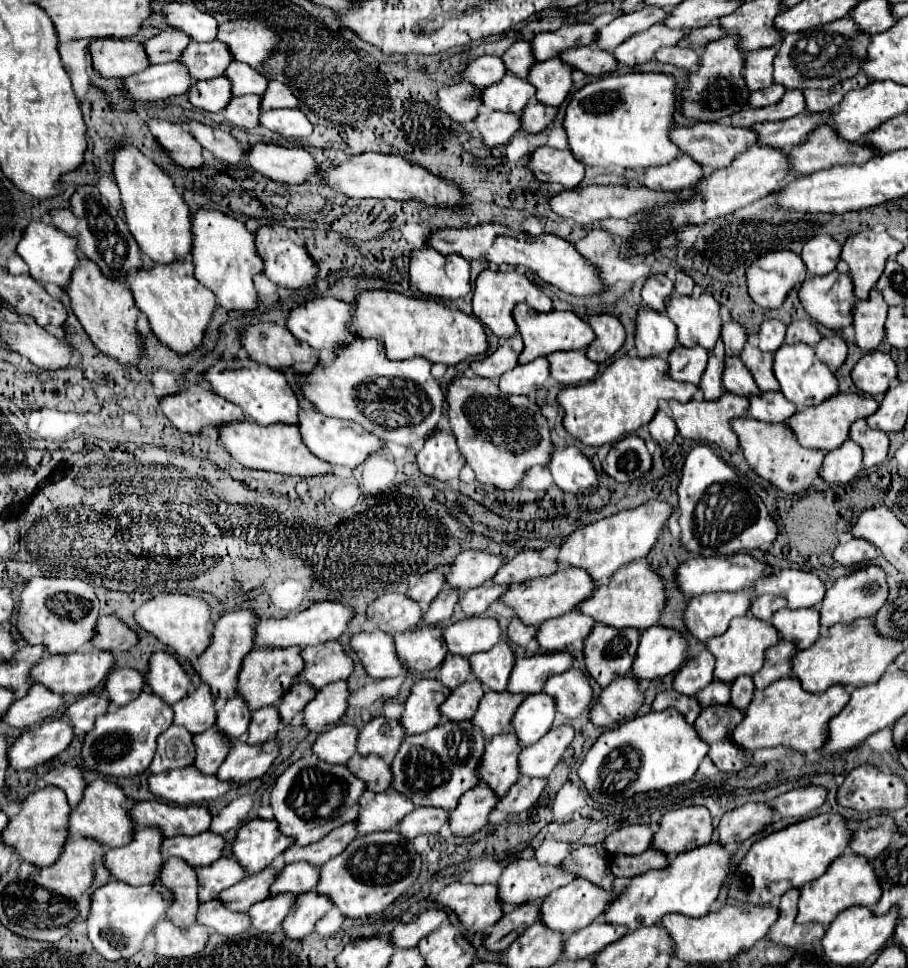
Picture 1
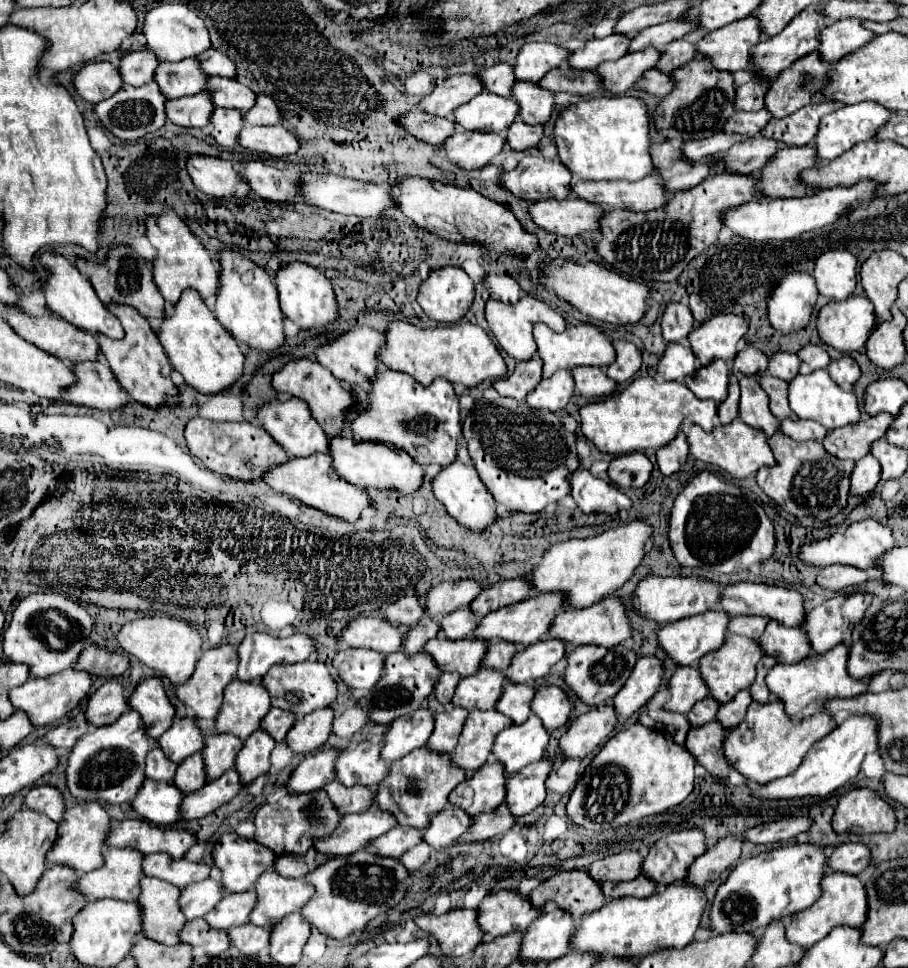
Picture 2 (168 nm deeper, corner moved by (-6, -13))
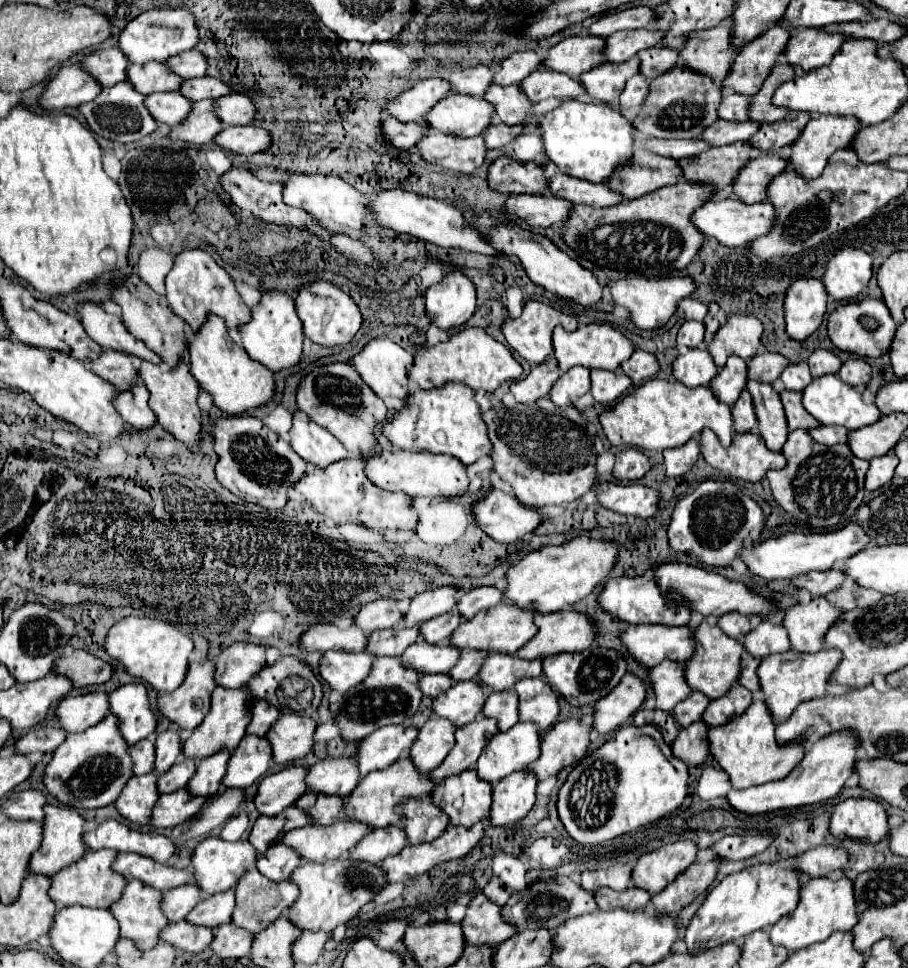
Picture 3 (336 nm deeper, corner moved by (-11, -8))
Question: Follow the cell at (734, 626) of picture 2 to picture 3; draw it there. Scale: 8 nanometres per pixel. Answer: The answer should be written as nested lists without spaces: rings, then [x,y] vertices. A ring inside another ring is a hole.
[[[730,611],[730,613],[726,613],[726,615],[722,615],[722,617],[718,619],[718,627],[720,627],[728,637],[740,641],[740,639],[744,639],[744,635],[746,635],[748,629],[750,629],[750,621],[748,621],[746,615],[742,615],[742,613],[738,613],[738,611]]]

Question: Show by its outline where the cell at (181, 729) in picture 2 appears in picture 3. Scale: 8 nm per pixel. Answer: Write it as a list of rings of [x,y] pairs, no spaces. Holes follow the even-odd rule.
[[[166,729],[156,737],[156,759],[154,759],[154,771],[156,775],[166,773],[178,755],[182,753],[182,741],[178,729]]]

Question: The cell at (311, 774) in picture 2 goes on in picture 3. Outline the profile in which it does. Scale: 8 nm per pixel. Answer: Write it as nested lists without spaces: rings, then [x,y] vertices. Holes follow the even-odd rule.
[[[286,767],[274,775],[268,775],[262,779],[254,805],[260,815],[274,817],[282,809],[290,807],[296,803],[296,799],[306,793],[304,785],[304,775],[308,769],[304,767]]]

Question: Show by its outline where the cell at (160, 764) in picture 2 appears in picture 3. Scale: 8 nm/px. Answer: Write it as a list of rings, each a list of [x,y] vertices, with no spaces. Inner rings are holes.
[[[142,739],[140,743],[134,743],[128,747],[128,753],[132,755],[132,773],[144,775],[152,771],[154,765],[154,743],[150,739]]]

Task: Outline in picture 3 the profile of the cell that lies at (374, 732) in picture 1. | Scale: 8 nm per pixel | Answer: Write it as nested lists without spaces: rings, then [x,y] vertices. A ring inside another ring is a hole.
[[[324,759],[312,765],[306,773],[306,787],[318,795],[338,795],[346,797],[360,781],[356,759]]]

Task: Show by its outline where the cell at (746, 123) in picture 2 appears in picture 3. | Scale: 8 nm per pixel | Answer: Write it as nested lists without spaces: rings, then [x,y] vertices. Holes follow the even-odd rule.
[[[716,121],[704,129],[702,139],[706,143],[712,143],[712,147],[720,147],[736,141],[748,141],[758,131],[758,127],[760,123],[754,123],[754,121],[744,121],[744,123]]]

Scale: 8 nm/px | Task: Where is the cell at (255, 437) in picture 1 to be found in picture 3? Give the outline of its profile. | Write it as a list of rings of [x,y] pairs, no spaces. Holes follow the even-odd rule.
[[[342,459],[326,469],[316,467],[310,475],[304,475],[294,489],[302,493],[318,513],[332,519],[336,525],[360,523],[376,531],[390,529],[390,531],[416,533],[418,513],[412,507],[412,499],[404,493],[390,493],[376,487],[366,477],[362,459]]]

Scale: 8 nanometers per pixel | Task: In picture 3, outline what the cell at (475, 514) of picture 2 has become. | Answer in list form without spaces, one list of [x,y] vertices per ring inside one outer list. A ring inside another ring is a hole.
[[[492,489],[474,505],[474,515],[480,529],[498,543],[520,541],[524,535],[534,533],[544,521],[542,513],[498,489]]]

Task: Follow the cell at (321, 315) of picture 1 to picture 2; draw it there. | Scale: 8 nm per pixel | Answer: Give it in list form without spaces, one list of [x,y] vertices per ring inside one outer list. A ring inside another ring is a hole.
[[[353,326],[351,330],[343,332],[339,338],[325,340],[321,346],[317,346],[315,358],[319,364],[329,368],[339,380],[355,384],[355,382],[359,382],[359,378],[371,380],[375,376],[377,350],[383,346],[383,342],[385,342],[385,336],[377,330],[373,330],[371,326]]]

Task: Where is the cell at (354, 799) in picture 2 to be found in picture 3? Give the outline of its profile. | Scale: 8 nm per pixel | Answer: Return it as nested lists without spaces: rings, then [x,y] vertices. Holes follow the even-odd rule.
[[[304,793],[298,801],[296,807],[310,813],[312,825],[330,825],[338,821],[344,813],[344,799],[336,795],[314,795],[314,793]]]

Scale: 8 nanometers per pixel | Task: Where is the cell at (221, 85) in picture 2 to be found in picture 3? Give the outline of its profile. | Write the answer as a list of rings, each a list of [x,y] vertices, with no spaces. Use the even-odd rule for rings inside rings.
[[[200,77],[200,79],[188,79],[180,83],[180,93],[192,101],[198,101],[198,99],[216,99],[222,95],[230,95],[232,89],[224,85],[220,79]]]

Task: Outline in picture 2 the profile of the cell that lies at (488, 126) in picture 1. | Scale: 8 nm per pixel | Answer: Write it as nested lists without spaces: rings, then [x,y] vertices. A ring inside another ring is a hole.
[[[457,130],[443,142],[447,158],[465,170],[479,170],[505,148],[505,136],[497,132]]]

